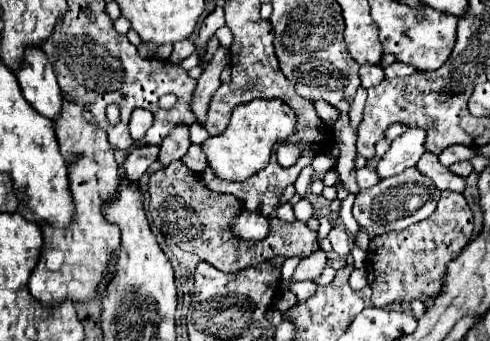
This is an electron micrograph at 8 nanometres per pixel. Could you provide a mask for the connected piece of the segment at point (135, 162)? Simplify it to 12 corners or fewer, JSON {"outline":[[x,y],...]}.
{"outline":[[140,146],[126,156],[124,174],[140,180],[158,160],[160,146]]}

